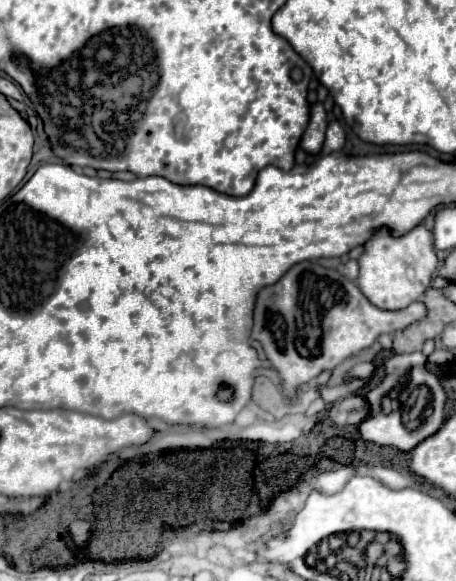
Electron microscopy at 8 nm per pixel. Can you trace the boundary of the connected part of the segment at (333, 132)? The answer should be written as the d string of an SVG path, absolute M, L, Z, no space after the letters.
M334 121L328 125L328 131L326 131L326 143L322 147L322 153L328 155L328 153L336 153L336 151L342 151L346 143L346 137L344 137L344 129Z

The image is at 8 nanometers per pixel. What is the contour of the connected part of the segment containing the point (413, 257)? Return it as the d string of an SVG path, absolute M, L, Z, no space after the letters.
M416 225L402 237L394 237L388 227L380 227L364 243L364 253L358 257L360 273L358 287L380 309L404 309L428 289L432 273L438 267L432 233L424 225Z

